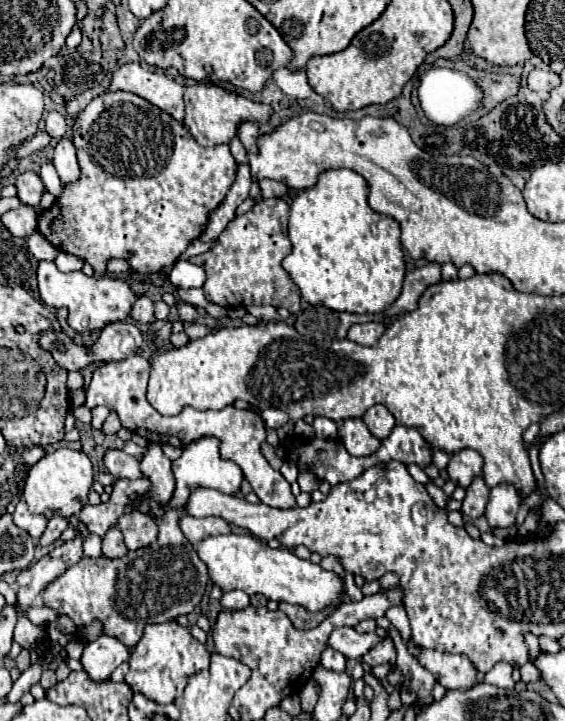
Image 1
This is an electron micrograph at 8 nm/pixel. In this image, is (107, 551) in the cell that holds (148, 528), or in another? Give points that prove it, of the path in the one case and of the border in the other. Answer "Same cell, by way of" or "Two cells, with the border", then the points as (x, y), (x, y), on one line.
Two cells, with the border (118, 525), (121, 529), (126, 547), (128, 547), (129, 551)

